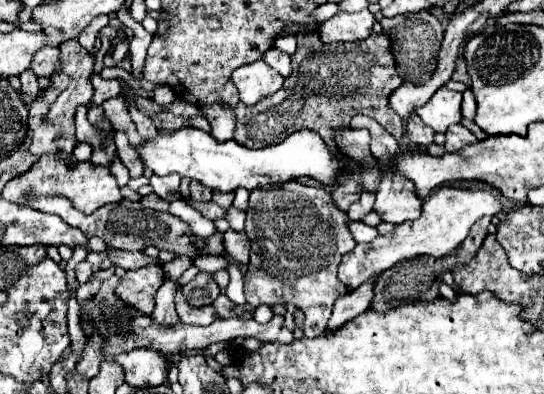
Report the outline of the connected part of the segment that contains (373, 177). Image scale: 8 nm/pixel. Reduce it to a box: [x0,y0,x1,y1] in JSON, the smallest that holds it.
[136,127,382,193]

